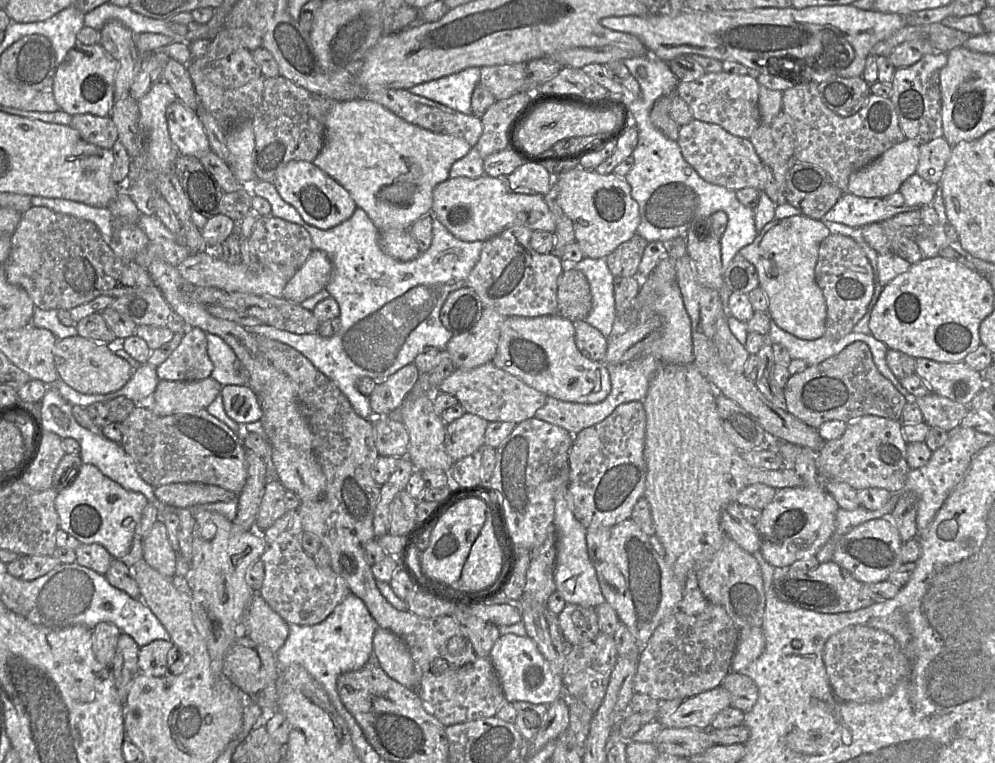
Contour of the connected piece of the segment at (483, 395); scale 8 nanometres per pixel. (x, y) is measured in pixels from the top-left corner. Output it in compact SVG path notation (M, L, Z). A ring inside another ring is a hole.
M488 362L474 369L455 369L439 386L437 392L444 392L455 396L459 404L464 407L466 412L480 416L488 422L514 422L519 424L530 418L534 418L538 409L544 406L548 398L542 392L525 384L520 378L496 367L493 362Z

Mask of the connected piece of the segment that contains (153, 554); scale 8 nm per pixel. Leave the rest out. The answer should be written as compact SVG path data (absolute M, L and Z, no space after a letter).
M156 521L144 539L143 559L161 574L169 578L175 575L176 552L169 541L164 522Z

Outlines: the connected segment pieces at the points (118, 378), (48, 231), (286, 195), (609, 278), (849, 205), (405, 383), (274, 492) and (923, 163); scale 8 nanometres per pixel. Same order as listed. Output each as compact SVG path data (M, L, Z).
M79 335L58 339L53 356L59 379L84 394L107 394L121 389L131 379L135 369L117 356L110 344L98 343Z
M32 206L21 214L5 263L7 281L23 288L36 308L70 310L99 296L118 297L154 284L147 269L117 256L91 221Z
M289 162L279 171L273 184L280 196L297 210L306 223L319 229L326 230L341 224L357 208L350 194L312 162Z
M583 258L580 262L576 264L566 264L566 265L573 265L574 269L579 271L584 275L586 278L590 293L591 293L591 309L588 313L588 315L585 317L584 321L596 328L601 332L601 334L605 338L610 338L611 336L614 336L615 332L620 330L619 329L619 320L617 319L616 309L615 309L615 299L614 299L614 276L611 274L605 258L599 258L599 259L593 259L593 258Z
M843 193L838 202L822 220L841 223L854 228L862 228L872 223L881 223L896 214L913 210L906 205L888 206L881 198L866 198Z
M410 363L387 378L385 382L377 384L369 397L374 417L394 413L405 401L419 378L420 372L415 363Z
M270 479L260 504L255 526L265 531L287 511L285 507L285 487L278 479Z
M944 137L919 145L919 162L916 173L929 183L939 184L952 146Z

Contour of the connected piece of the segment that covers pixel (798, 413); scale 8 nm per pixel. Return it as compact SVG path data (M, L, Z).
M853 342L837 355L790 376L783 390L787 411L818 429L827 421L850 423L865 415L900 421L908 400L877 370L866 343Z

